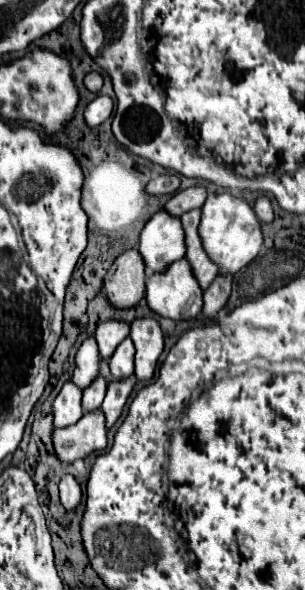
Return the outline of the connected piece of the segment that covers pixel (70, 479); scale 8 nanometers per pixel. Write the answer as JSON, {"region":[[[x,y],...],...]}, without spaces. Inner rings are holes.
{"region":[[[66,474],[62,476],[60,480],[60,500],[64,504],[66,510],[72,510],[80,504],[80,498],[82,498],[82,490],[80,490],[80,484],[76,482],[74,476]]]}

